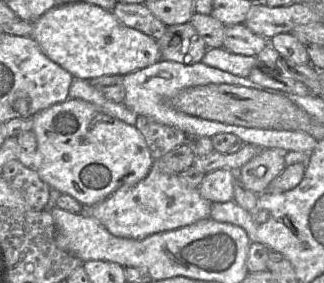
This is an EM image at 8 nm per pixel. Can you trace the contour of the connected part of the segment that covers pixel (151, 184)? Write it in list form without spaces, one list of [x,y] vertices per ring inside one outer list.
[[[153,163],[147,176],[133,185],[124,185],[103,201],[84,207],[83,213],[96,218],[114,236],[143,240],[168,230],[191,225],[210,218],[212,203],[205,199],[198,188],[183,183],[178,174],[169,174]]]

